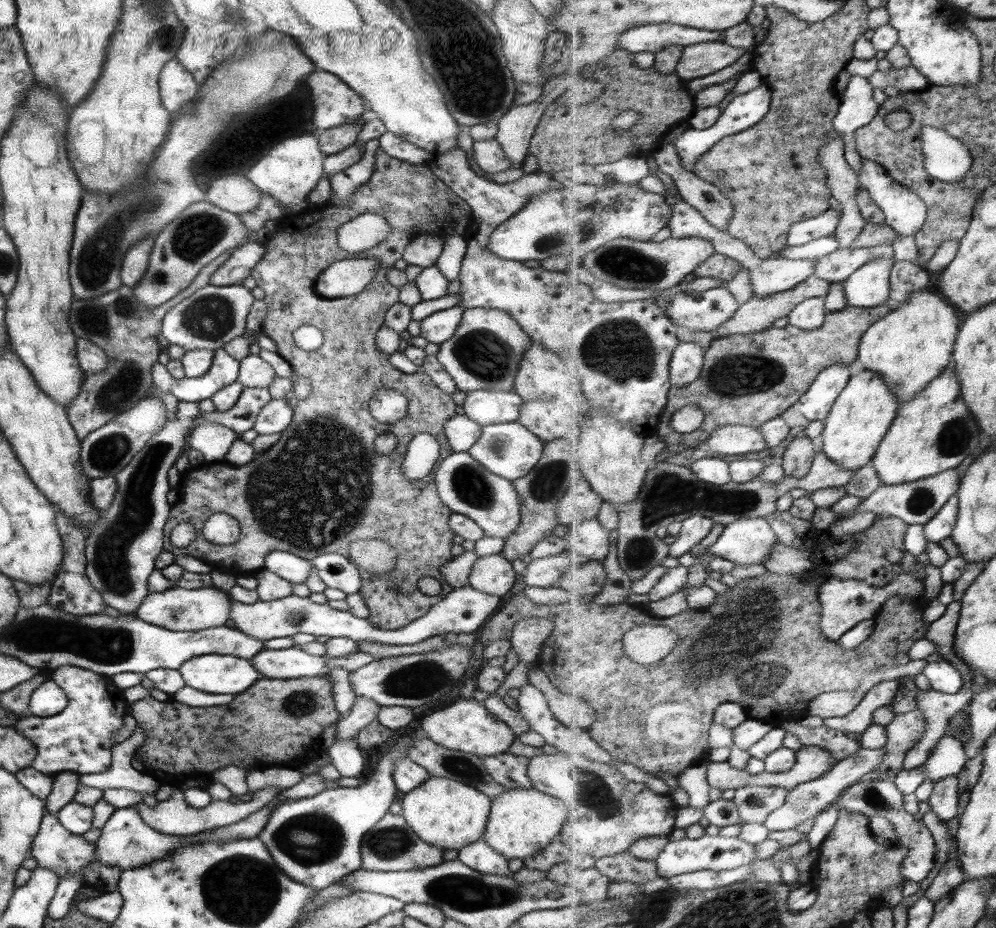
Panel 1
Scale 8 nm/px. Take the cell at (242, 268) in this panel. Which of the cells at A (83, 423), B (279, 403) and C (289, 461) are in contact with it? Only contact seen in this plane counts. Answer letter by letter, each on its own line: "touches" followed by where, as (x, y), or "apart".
A: touches (219, 265)
B: apart
C: touches (258, 260)

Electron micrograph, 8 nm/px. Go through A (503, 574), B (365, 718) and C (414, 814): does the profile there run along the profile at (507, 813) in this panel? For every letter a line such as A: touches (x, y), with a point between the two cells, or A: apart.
A: apart
B: apart
C: touches (487, 818)

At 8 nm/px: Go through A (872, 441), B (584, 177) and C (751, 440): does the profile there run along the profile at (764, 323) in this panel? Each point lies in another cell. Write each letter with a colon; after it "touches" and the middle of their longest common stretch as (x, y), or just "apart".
A: apart
B: touches (677, 334)
C: apart

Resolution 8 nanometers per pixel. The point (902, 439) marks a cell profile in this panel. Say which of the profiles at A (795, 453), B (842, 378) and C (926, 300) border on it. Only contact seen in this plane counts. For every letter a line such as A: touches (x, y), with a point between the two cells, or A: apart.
A: apart
B: apart
C: touches (928, 385)

